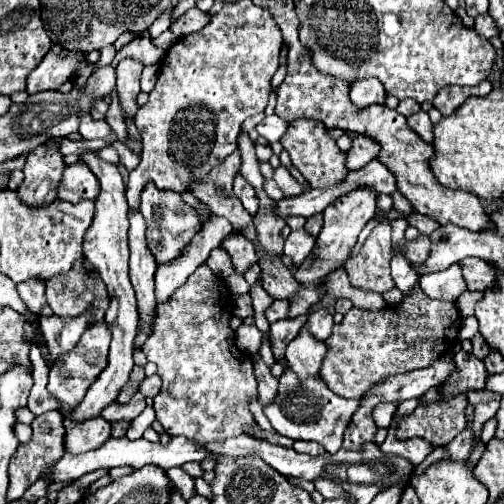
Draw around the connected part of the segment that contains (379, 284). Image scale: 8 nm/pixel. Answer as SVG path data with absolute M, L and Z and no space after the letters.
M380 222L366 238L360 252L348 258L348 262L344 264L352 286L380 294L392 290L394 280L390 276L390 248L390 224Z

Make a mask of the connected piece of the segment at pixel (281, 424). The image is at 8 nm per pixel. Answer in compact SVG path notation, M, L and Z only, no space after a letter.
M290 368L278 378L278 394L276 398L264 406L264 416L270 420L272 428L288 436L292 440L314 440L326 448L326 452L334 454L342 448L342 434L358 408L358 400L346 400L334 394L320 376L310 376L300 380L296 372Z

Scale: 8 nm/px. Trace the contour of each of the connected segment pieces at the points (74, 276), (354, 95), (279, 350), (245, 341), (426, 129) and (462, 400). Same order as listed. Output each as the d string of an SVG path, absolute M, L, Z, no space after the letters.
M80 258L78 262L74 262L70 274L64 274L62 278L50 278L50 282L46 282L46 298L48 298L48 306L52 308L52 312L60 318L74 318L86 312L88 306L94 306L94 314L90 316L90 326L94 326L96 322L102 322L106 310L108 310L108 298L106 298L106 286L102 282L102 278L98 276L96 268L86 262L86 258Z
M366 78L366 80L358 80L352 84L350 100L356 108L384 104L384 98L386 98L386 90L384 90L382 82L378 82L376 78Z
M294 318L294 320L278 320L270 324L270 344L274 360L284 360L284 350L292 342L292 338L298 336L298 330L304 326L308 318Z
M242 324L236 330L236 346L242 352L256 354L260 350L260 342L262 342L262 334L260 334L260 330L255 325Z
M424 110L408 116L408 126L424 140L424 142L432 142L432 122L428 118L428 114Z
M464 350L456 352L454 366L456 368L454 368L452 376L448 376L440 384L442 400L438 400L434 404L422 404L412 414L398 420L398 424L396 424L396 438L398 440L420 436L420 438L428 438L428 442L432 442L434 446L446 446L446 444L452 442L454 436L458 436L466 428L466 406L468 406L466 392L484 390L484 386L486 386L486 368L484 368L482 360L478 360L474 354L468 354Z

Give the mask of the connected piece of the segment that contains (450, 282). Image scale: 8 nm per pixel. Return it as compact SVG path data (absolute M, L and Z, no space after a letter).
M454 264L442 272L430 272L420 278L420 288L434 300L454 302L464 290L466 282L462 278L460 264Z

